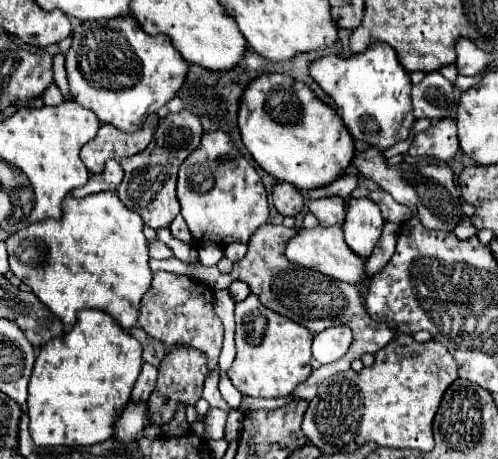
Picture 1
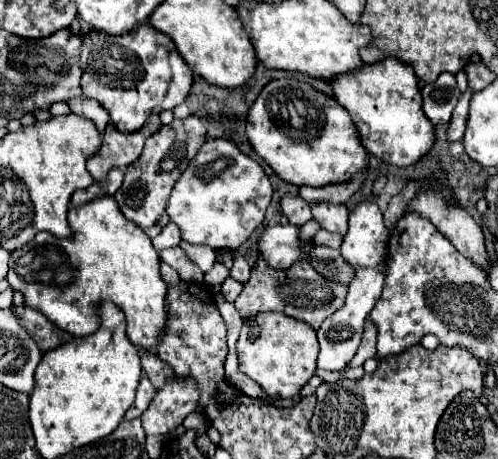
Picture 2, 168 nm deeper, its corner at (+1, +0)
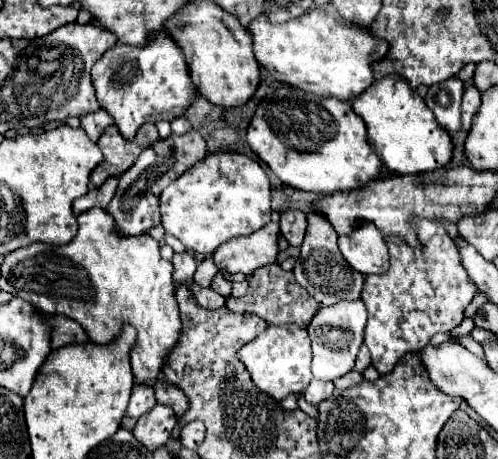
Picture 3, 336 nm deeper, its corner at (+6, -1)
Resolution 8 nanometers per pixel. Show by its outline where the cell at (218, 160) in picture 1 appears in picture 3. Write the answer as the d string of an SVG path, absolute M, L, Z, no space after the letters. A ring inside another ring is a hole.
M215 152L197 162L191 170L187 170L173 184L169 184L161 192L159 200L163 216L161 224L165 232L181 240L183 246L187 250L193 250L195 254L211 254L219 244L237 236L249 236L249 232L255 232L257 228L271 222L271 188L265 170L253 158L235 152Z

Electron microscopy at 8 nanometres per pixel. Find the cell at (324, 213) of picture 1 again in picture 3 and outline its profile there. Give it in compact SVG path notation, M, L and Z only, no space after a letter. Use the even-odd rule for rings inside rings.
M307 214L307 234L301 246L299 262L295 262L295 280L303 286L309 288L311 296L317 300L319 306L331 306L341 300L359 300L361 290L363 290L363 274L353 270L345 258L341 256L337 248L337 232L333 232L333 226L329 220L325 220L319 214Z

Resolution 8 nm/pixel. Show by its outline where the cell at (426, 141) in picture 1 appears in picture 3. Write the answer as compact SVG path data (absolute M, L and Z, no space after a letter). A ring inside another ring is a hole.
M467 86L463 94L463 106L461 106L461 120L463 120L463 130L471 128L473 116L477 108L481 106L481 92L477 92L475 86Z

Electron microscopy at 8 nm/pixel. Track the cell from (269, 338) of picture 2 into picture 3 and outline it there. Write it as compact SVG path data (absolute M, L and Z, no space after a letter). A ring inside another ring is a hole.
M293 324L287 326L267 326L255 340L247 342L239 358L245 362L255 386L273 396L275 400L283 400L289 394L305 392L313 374L311 374L311 344L307 338L307 330L297 328Z

